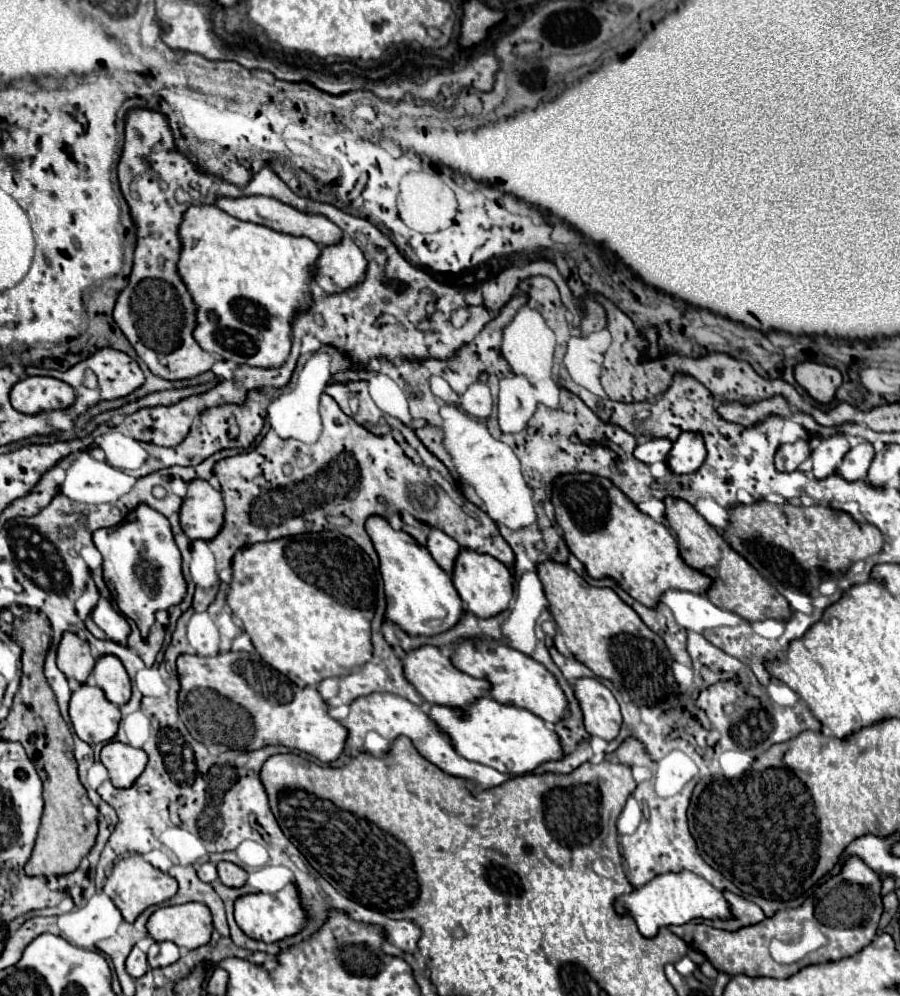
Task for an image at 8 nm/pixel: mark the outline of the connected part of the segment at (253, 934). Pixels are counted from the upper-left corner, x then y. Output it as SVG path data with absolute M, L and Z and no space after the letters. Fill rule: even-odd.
M288 884L276 894L248 894L248 896L238 898L234 916L236 916L238 926L244 930L244 934L248 934L254 940L262 940L262 942L276 942L286 936L292 936L308 920L298 898L298 888L294 884Z

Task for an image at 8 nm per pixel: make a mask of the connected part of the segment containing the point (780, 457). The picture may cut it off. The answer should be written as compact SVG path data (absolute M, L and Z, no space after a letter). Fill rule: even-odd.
M798 440L794 444L784 444L776 452L776 470L794 472L794 470L798 470L798 466L808 456L810 456L810 450L808 450L808 442L806 440Z

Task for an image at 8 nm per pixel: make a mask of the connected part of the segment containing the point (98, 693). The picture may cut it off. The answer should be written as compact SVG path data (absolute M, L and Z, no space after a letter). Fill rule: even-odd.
M82 684L72 692L70 720L76 736L86 744L110 742L118 730L120 708L110 704L98 686Z

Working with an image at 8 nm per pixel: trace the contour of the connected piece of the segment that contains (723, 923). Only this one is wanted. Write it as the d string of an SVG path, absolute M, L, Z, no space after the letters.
M724 892L726 900L732 904L732 914L734 914L734 920L702 920L697 918L693 920L695 924L705 923L714 928L727 930L730 932L736 932L744 926L754 926L758 922L762 922L766 916L764 912L754 904L754 902L748 902L732 892Z

